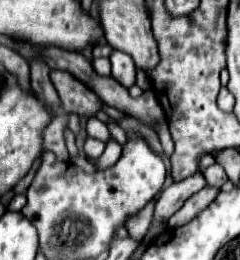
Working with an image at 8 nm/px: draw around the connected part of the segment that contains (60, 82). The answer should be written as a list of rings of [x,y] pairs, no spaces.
[[[50,70],[50,80],[54,88],[58,90],[58,96],[62,100],[64,112],[76,112],[78,116],[94,116],[100,110],[100,102],[92,90],[86,88],[78,78],[74,78],[70,72],[62,70]]]

